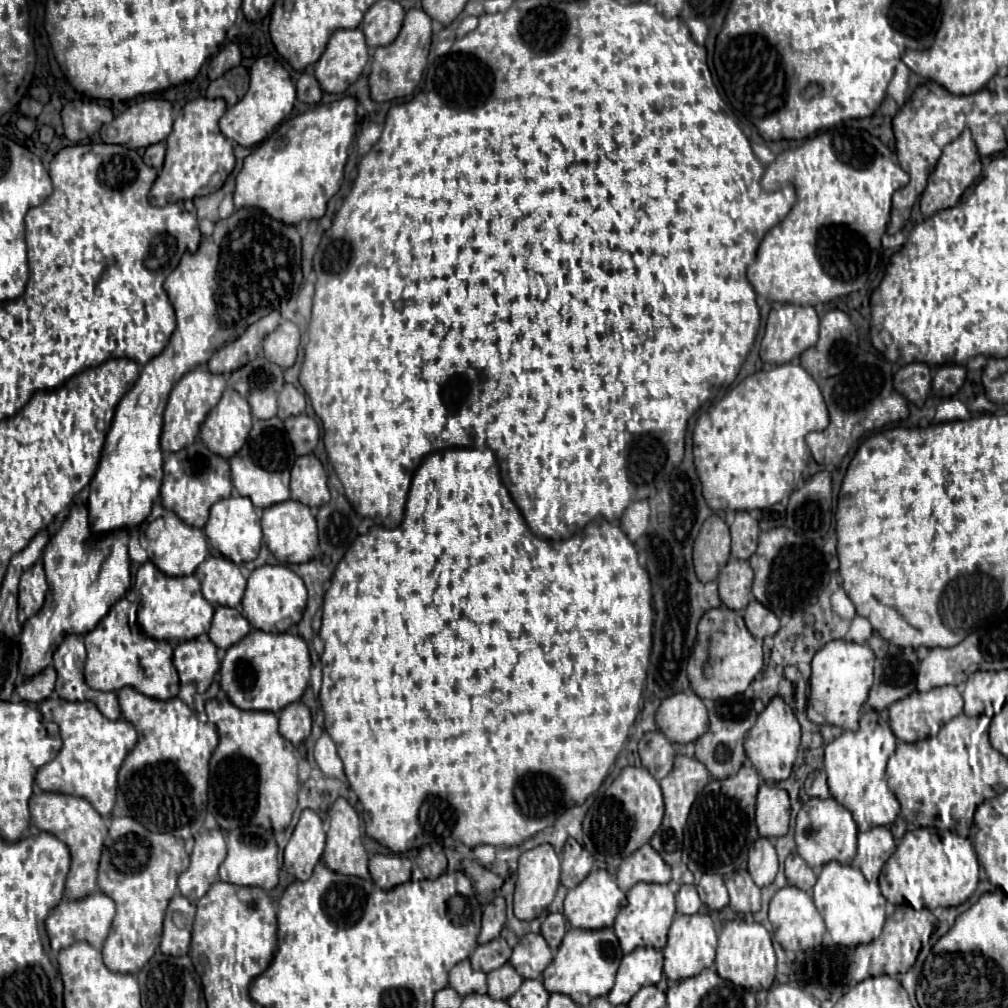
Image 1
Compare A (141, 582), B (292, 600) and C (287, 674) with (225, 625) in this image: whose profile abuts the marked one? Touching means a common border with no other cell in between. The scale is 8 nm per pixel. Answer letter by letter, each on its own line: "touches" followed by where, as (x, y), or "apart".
A: touches (211, 621)
B: touches (245, 617)
C: touches (238, 641)

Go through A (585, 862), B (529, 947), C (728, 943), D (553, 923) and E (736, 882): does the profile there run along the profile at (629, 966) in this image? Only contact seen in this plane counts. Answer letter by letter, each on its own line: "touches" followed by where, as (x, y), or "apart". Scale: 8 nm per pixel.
A: apart
B: apart
C: apart
D: apart
E: apart

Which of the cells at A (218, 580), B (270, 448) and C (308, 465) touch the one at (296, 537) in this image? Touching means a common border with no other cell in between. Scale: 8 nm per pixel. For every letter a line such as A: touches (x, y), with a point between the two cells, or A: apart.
A: apart
B: touches (276, 503)
C: touches (302, 502)

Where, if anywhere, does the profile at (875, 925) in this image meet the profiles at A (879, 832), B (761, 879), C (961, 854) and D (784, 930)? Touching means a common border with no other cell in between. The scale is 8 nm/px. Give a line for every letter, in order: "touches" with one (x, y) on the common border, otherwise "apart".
A: touches (863, 873)
B: apart
C: touches (880, 891)
D: touches (823, 921)

